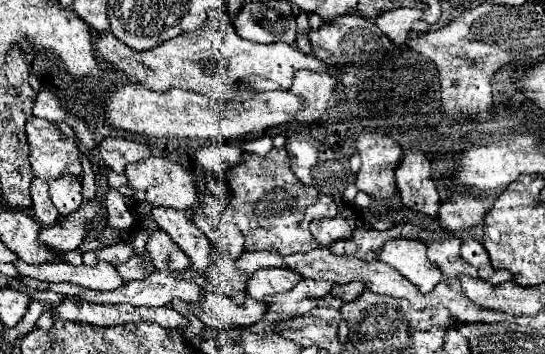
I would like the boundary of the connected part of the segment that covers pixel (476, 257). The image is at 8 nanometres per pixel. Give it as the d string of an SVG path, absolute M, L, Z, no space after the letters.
M466 240L466 242L462 242L460 254L462 254L462 258L464 258L468 264L472 264L472 266L478 270L478 276L480 276L480 278L484 276L482 280L492 282L494 286L512 280L512 274L508 274L508 272L504 272L504 270L494 270L494 268L490 266L488 252L484 252L484 246L482 246L478 240Z

